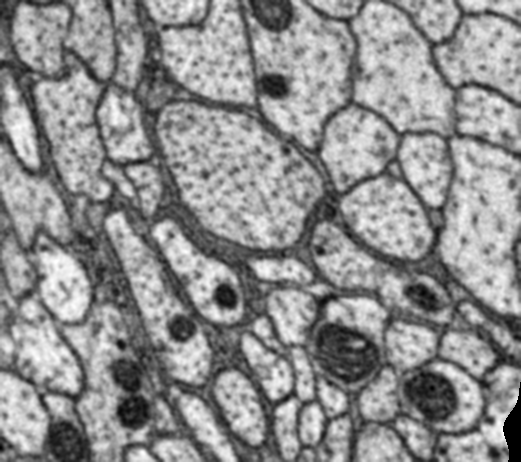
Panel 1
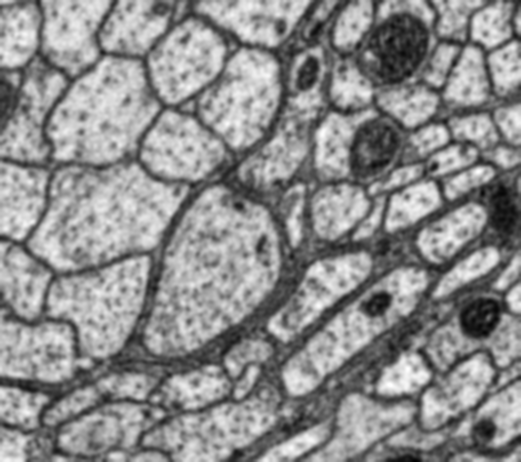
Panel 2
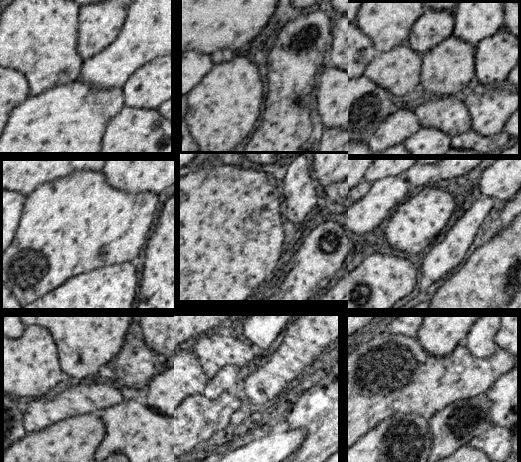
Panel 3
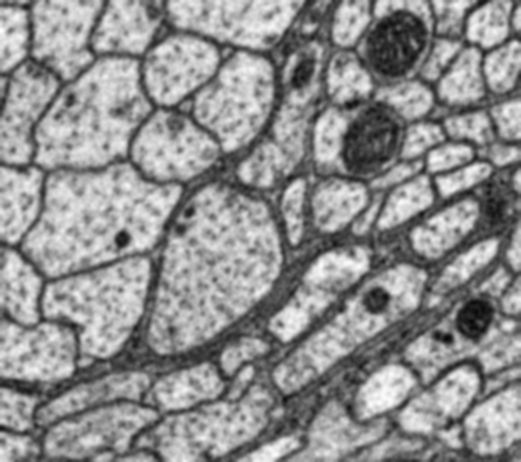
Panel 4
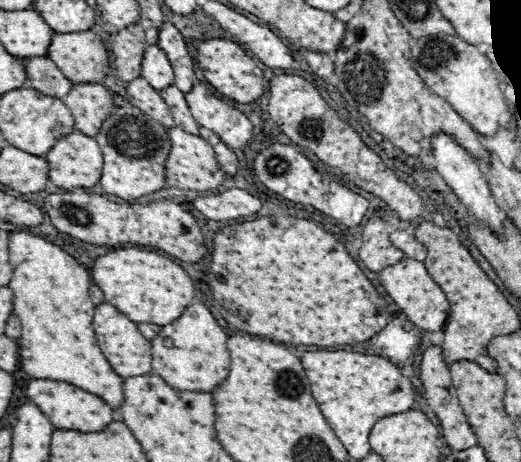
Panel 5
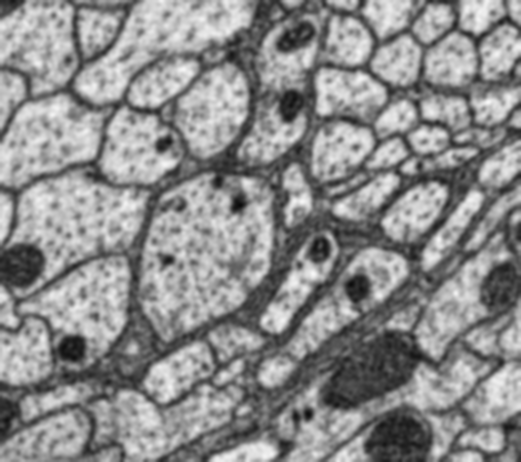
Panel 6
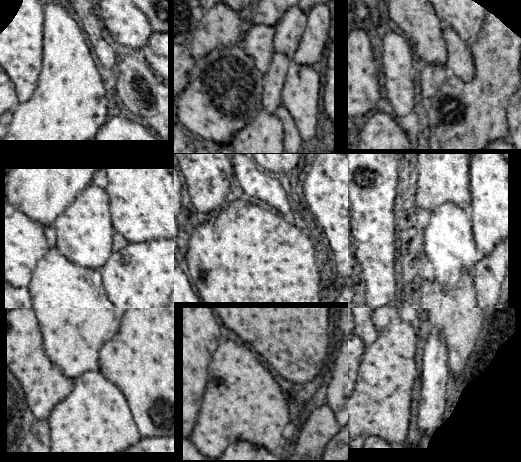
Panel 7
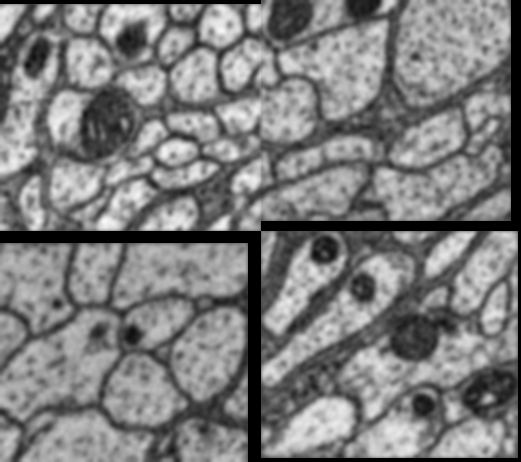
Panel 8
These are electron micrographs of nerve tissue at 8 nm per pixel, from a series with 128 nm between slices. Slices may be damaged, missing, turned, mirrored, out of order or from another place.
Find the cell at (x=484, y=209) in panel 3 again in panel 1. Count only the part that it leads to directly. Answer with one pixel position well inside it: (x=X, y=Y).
(x=203, y=424)

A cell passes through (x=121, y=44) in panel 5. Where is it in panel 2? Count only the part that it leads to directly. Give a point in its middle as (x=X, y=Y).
(x=478, y=128)

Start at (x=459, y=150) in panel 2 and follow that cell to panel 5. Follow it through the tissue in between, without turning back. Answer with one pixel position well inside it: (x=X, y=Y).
(x=156, y=69)

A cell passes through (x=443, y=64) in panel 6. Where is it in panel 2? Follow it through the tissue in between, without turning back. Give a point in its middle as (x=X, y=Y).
(x=467, y=87)

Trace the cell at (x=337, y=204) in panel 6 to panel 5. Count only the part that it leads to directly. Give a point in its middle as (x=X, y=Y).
(x=233, y=127)

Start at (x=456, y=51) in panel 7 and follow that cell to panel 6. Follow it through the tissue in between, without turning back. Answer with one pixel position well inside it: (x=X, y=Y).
(x=482, y=340)

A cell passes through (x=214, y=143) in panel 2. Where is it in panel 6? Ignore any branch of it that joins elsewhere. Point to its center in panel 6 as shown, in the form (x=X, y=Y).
(x=138, y=150)

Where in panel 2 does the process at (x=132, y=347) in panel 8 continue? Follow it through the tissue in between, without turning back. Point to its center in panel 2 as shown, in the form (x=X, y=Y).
(x=191, y=56)

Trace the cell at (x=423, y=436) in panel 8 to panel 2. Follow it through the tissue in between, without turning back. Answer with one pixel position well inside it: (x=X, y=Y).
(x=445, y=400)

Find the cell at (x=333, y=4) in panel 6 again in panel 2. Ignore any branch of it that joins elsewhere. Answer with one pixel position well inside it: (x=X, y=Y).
(x=354, y=21)

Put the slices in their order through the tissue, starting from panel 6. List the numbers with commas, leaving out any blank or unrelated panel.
6, 3, 5, 8, 1, 7, 4, 2

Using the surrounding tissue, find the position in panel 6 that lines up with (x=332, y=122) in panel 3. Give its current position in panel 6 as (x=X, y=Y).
(x=324, y=126)

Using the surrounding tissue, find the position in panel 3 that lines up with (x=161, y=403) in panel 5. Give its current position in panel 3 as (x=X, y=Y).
(x=97, y=112)

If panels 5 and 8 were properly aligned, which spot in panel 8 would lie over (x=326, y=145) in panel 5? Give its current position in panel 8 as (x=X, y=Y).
(x=335, y=300)

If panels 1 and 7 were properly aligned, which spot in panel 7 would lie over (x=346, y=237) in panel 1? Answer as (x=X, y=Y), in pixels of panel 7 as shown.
(x=186, y=182)

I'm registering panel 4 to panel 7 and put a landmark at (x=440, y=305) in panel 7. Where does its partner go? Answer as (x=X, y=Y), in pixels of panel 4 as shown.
(x=309, y=432)

